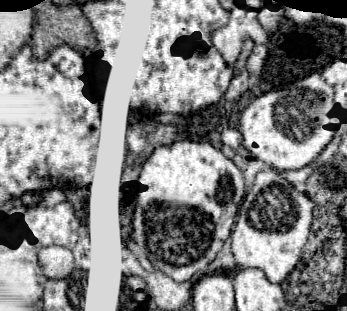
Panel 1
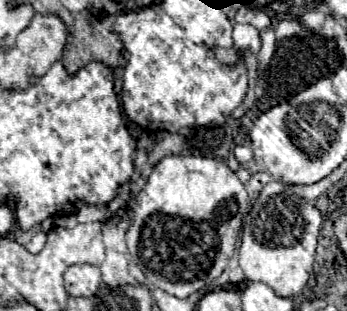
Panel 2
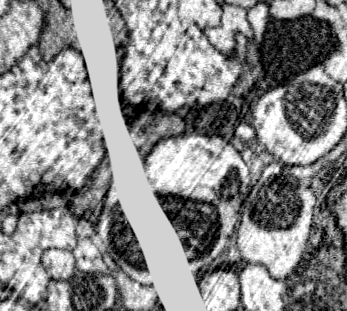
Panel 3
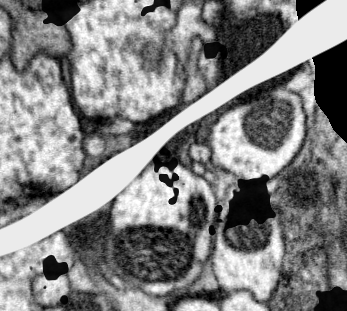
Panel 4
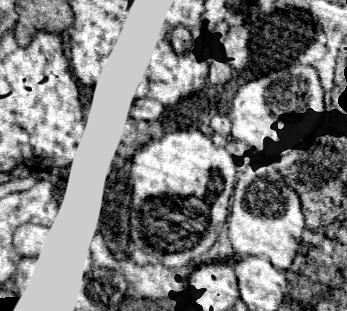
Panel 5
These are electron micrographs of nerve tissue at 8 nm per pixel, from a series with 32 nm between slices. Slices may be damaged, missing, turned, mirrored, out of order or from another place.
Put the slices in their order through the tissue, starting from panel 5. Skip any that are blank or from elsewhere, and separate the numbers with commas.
5, 4, 1, 3, 2

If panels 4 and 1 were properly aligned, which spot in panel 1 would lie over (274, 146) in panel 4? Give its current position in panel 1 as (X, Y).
(301, 138)

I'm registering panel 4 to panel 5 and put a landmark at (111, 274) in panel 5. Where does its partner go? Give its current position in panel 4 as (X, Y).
(90, 300)

